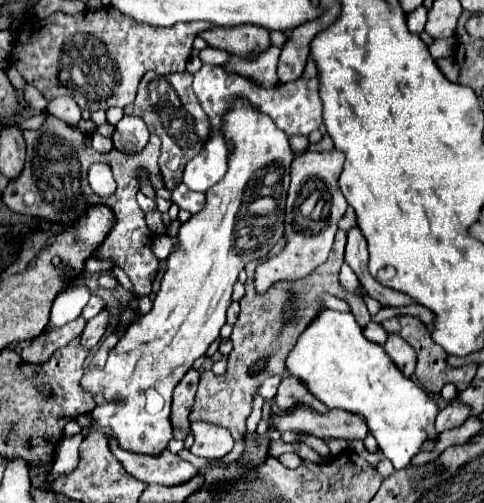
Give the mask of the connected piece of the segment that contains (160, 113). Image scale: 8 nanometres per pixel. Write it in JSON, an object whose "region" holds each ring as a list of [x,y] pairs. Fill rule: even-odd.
{"region":[[[148,72],[140,86],[138,86],[138,94],[136,100],[124,108],[126,114],[132,116],[140,116],[148,130],[154,132],[156,136],[160,136],[162,140],[162,156],[160,156],[160,172],[164,178],[164,184],[168,190],[176,188],[182,182],[182,174],[184,174],[184,166],[188,160],[192,160],[204,146],[204,142],[210,136],[210,124],[208,124],[208,116],[204,114],[204,110],[200,108],[200,102],[192,90],[192,74],[190,72],[182,72],[182,74],[168,74],[168,76],[158,76],[156,72]],[[158,84],[166,84],[166,86],[174,86],[174,94],[178,96],[178,102],[174,102],[170,106],[170,110],[162,108],[160,104],[154,106],[150,102],[150,90],[148,86],[158,86]]]}

